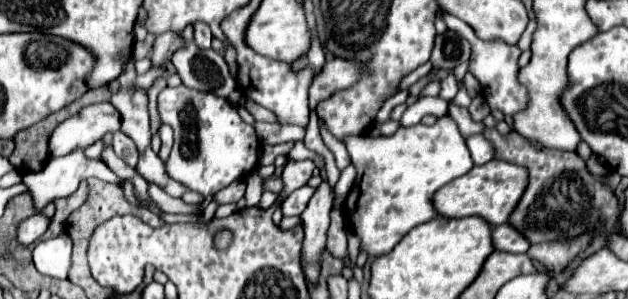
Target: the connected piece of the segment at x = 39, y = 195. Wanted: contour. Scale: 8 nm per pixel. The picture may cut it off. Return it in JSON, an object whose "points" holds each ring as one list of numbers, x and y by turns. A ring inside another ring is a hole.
{"points":[[72,151,72,153,66,155,66,157,50,159,50,161,44,165,42,171,38,171,38,173,26,173,26,175,24,175,24,183,26,183,28,189,30,189,34,207,36,207,38,211,42,211,48,203,56,201,58,197,68,197,70,193,74,193,74,189,78,189,78,183,80,183,82,179,90,179,90,177,102,179,102,181,108,181,108,183,122,183,122,179,118,179,102,161,84,157,84,151]]}

